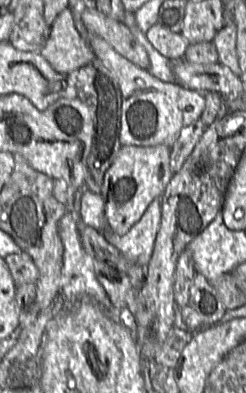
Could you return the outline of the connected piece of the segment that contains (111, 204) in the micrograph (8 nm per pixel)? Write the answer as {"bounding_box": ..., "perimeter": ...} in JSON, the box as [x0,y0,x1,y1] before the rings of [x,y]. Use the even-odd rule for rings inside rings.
{"bounding_box":[101,146,175,235],"perimeter":[[[122,146],[114,162],[107,170],[101,196],[105,203],[105,217],[109,228],[123,235],[143,216],[152,201],[162,196],[175,174],[170,167],[171,148],[155,146]]]}

